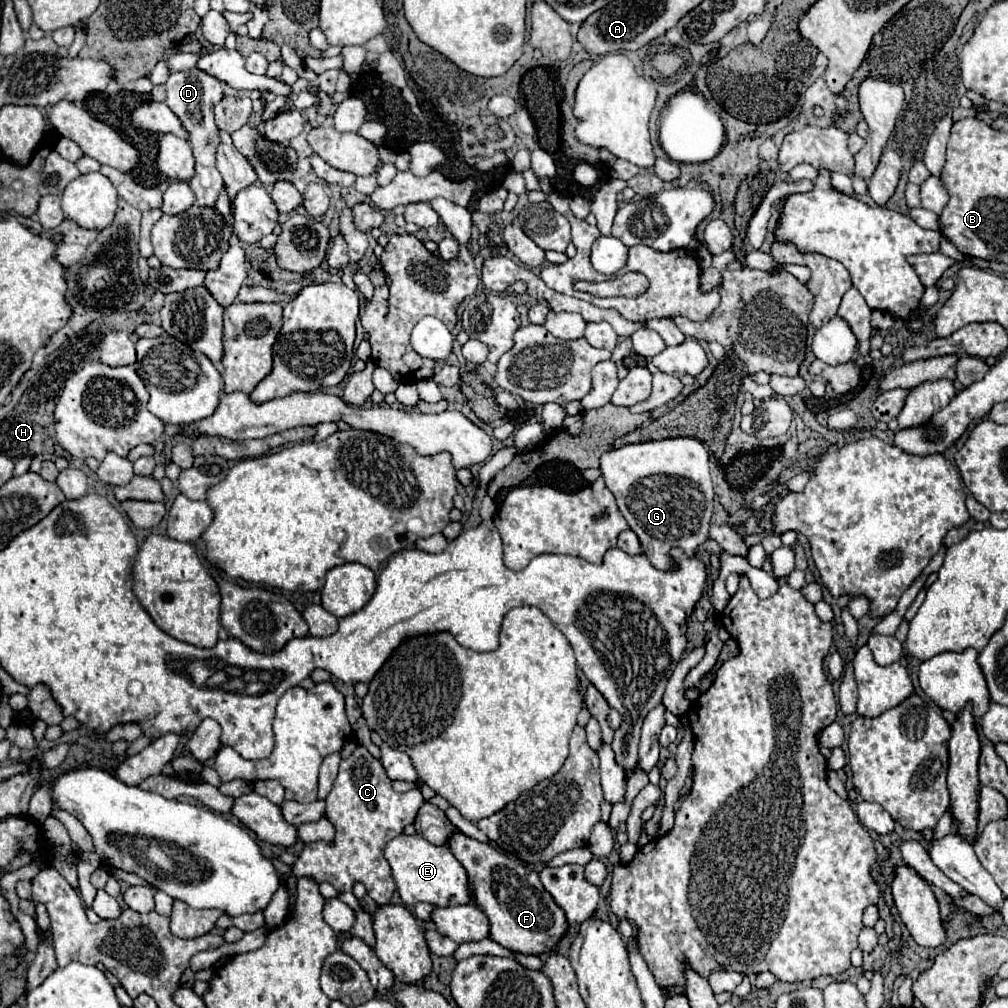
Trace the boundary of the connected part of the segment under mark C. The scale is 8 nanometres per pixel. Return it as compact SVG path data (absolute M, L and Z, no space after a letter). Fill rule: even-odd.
M359 745L351 757L341 761L339 775L327 795L325 815L335 825L335 843L327 845L315 841L305 845L293 865L293 875L309 877L315 883L327 881L337 891L351 891L353 885L361 881L377 905L387 905L395 891L395 879L387 859L383 857L383 849L391 837L401 835L403 827L415 821L421 805L423 795L419 789L395 793L383 765L363 745Z

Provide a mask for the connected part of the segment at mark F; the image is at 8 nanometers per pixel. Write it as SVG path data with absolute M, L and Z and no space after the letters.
M455 833L451 837L449 849L469 875L475 903L489 917L493 941L523 955L543 955L555 949L555 945L567 933L569 923L563 909L541 885L535 869L463 833Z

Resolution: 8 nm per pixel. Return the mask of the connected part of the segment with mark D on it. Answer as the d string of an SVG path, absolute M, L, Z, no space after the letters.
M199 69L171 73L171 77L167 79L165 85L167 85L165 103L183 121L183 127L191 133L189 141L193 145L193 155L195 155L195 177L189 181L189 187L193 189L195 197L197 197L195 205L213 207L219 197L219 191L223 189L223 179L219 177L219 171L215 167L215 149L219 143L219 135L217 135L219 129L213 119L213 107L223 97L223 87L215 77L211 77Z

